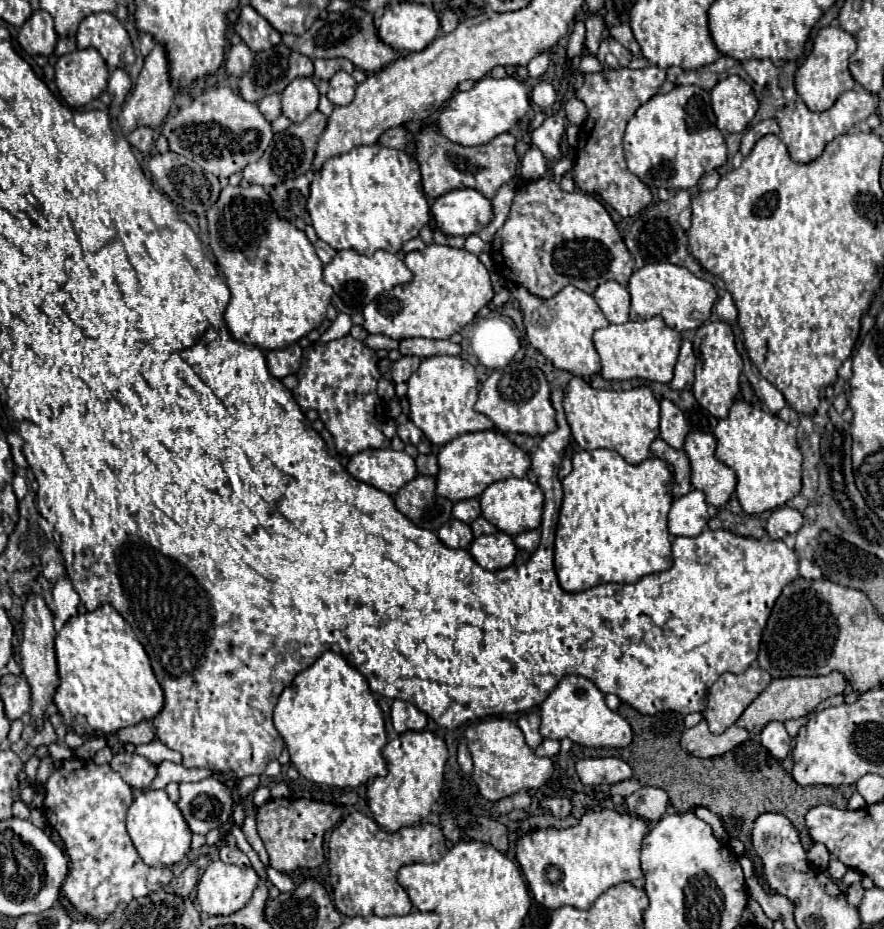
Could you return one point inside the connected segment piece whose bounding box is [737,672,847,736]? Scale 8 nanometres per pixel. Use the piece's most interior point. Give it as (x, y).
(787, 698)

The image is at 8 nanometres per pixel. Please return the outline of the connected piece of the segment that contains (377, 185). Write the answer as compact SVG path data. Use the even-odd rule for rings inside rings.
M381 144L357 146L347 154L329 158L319 170L313 172L309 186L307 212L317 236L335 250L353 248L359 254L371 256L375 250L399 252L403 242L419 236L419 230L429 222L429 204L421 190L419 164L403 150L385 148Z

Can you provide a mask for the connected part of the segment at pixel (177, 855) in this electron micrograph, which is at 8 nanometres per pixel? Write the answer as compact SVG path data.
M143 790L135 796L133 804L127 810L127 832L133 840L133 846L137 848L141 860L147 866L157 866L157 864L165 864L165 866L173 866L177 862L181 862L185 858L185 854L189 852L189 844L191 844L191 830L187 826L187 822L181 816L181 810L177 808L175 802L169 800L169 796L165 794L165 790Z

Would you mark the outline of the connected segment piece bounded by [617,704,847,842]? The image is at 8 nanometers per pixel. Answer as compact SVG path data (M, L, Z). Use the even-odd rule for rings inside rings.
M621 704L619 714L631 722L635 734L631 746L623 748L623 760L633 768L633 776L641 786L649 784L661 788L669 794L669 802L677 812L695 810L703 806L719 816L719 820L729 828L729 836L741 842L749 842L751 828L757 816L763 812L779 812L787 816L797 830L807 832L805 814L817 804L829 804L835 808L847 808L847 800L837 788L831 786L797 786L793 776L777 762L757 740L745 740L735 750L719 758L695 758L679 746L679 736L683 734L683 716L672 711L655 716L643 716L635 708ZM665 718L671 718L663 722Z

